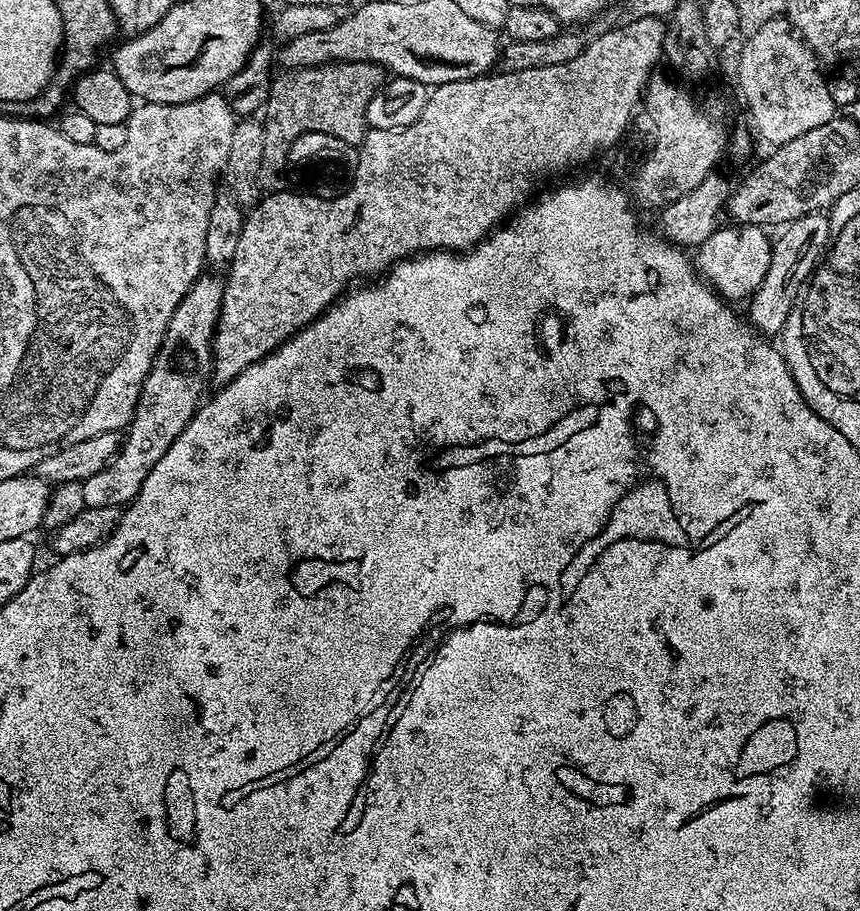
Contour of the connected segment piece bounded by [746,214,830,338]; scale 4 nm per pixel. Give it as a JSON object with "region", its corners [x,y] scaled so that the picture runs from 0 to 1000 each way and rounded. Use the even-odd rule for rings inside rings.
{"region":[[[945,235],[922,241],[910,251],[907,260],[901,260],[895,279],[895,296],[886,305],[886,314],[869,330],[869,350],[876,360],[890,370],[906,370],[912,362],[913,353],[919,349],[919,340],[926,334],[930,322],[935,319],[944,305],[950,290],[953,289],[964,267],[963,238],[958,235]]]}

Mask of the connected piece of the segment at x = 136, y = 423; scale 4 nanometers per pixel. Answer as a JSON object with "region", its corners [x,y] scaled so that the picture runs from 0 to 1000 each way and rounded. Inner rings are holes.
{"region":[[[242,302],[230,304],[200,346],[177,406],[163,429],[158,453],[143,475],[140,496],[126,508],[123,516],[116,516],[109,525],[100,525],[95,529],[99,558],[128,555],[143,559],[152,553],[160,538],[165,538],[170,520],[174,520],[184,503],[202,490],[207,476],[212,476],[233,447],[238,434],[237,425],[244,422],[247,412],[248,373],[256,352],[263,313],[257,304],[255,307]]]}

